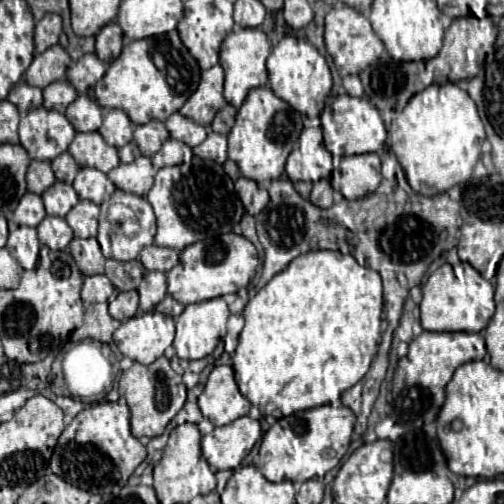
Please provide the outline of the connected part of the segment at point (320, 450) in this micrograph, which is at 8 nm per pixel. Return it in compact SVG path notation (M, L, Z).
M320 405L314 409L298 411L290 417L278 419L264 435L260 443L260 469L268 481L292 481L304 483L308 479L324 479L324 475L334 469L346 455L354 431L356 415L348 407Z

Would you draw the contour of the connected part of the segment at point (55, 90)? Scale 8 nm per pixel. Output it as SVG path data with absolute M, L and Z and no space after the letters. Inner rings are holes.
M60 79L60 81L50 83L50 85L44 89L44 107L64 113L66 107L68 107L76 97L78 97L76 89L74 89L66 79Z

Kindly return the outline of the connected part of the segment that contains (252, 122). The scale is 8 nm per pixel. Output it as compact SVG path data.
M270 87L250 89L236 115L236 123L228 133L228 157L236 161L240 173L252 181L262 183L278 179L284 173L286 159L296 147L302 129L302 115L276 97Z

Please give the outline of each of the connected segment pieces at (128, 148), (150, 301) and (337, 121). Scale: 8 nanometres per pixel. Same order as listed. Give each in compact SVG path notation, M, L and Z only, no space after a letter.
M128 143L128 145L124 145L124 147L120 149L120 161L122 161L122 163L130 163L130 161L138 159L140 155L142 155L142 153L140 153L140 149L138 149L136 143Z
M146 273L142 285L138 287L140 311L154 311L154 307L166 297L166 275L164 273Z
M338 95L332 105L328 105L320 115L324 145L332 153L334 163L344 155L358 155L358 153L374 153L384 147L386 141L386 127L378 113L378 109L366 97L350 97Z

